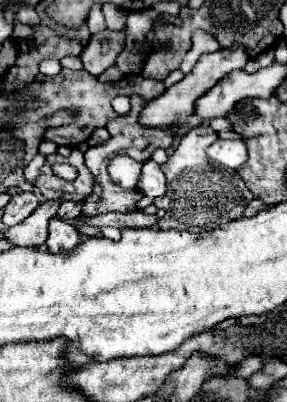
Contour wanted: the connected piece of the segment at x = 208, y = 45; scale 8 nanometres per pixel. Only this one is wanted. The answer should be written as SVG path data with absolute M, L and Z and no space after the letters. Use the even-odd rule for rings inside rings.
M195 31L195 35L193 35L193 47L191 47L189 53L185 55L185 59L183 59L183 63L181 63L181 71L183 71L183 73L189 73L189 71L195 67L195 63L199 61L201 55L213 53L213 51L219 51L219 49L221 49L221 47L219 47L219 43L215 43L215 37L209 37L209 35L203 33L203 31Z

